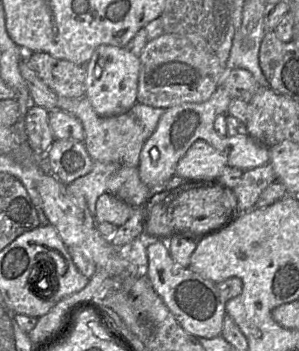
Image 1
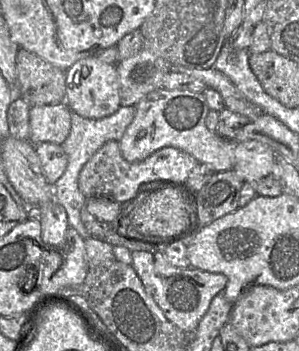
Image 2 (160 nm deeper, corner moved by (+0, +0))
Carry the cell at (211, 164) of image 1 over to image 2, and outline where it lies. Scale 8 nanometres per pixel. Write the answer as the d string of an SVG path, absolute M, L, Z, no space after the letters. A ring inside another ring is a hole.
M108 141L83 166L78 176L78 187L87 198L108 197L120 204L128 203L144 185L170 183L184 185L190 172L199 163L190 154L174 147L164 147L138 162L128 162L122 156L119 142Z

